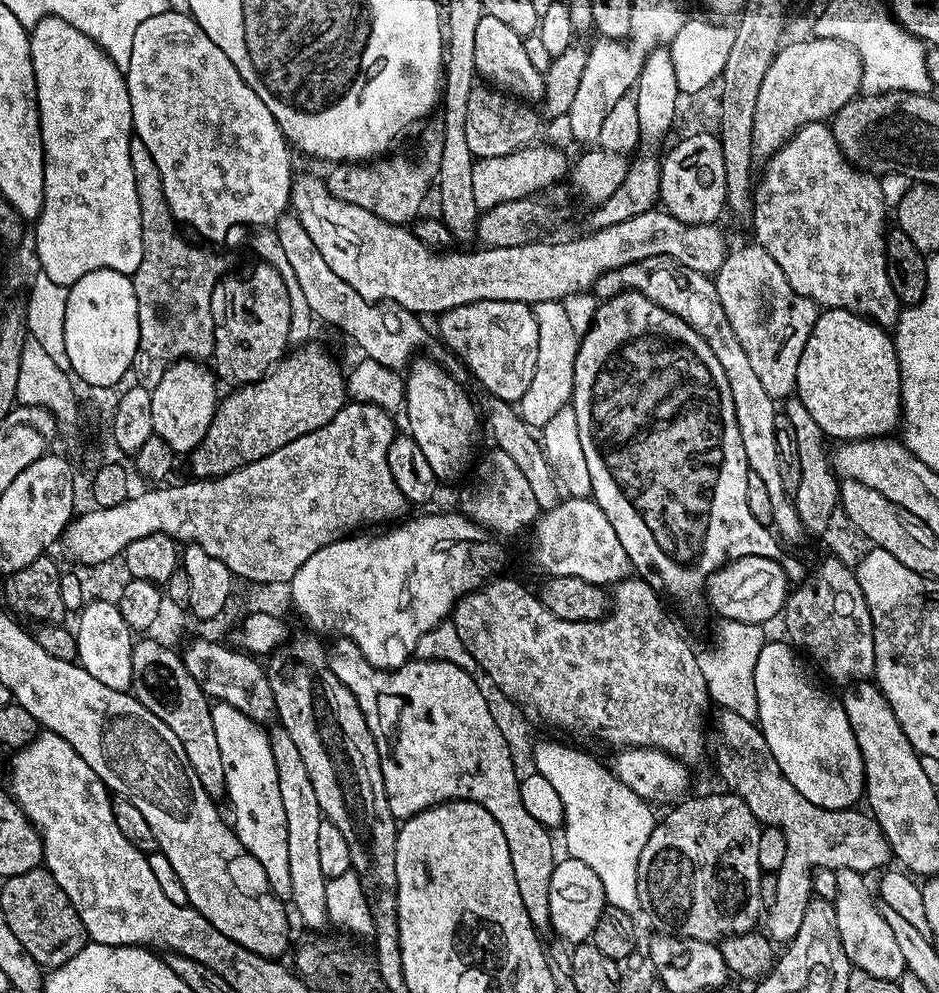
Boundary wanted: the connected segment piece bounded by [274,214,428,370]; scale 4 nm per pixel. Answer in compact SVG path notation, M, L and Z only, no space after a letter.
M295 214L281 216L276 221L274 230L278 234L278 242L282 242L282 250L286 250L286 258L294 269L294 278L298 278L298 286L302 286L302 295L305 296L313 317L317 321L325 320L345 332L361 348L365 357L380 362L384 367L407 369L410 361L419 353L416 351L428 344L428 332L420 325L421 317L397 304L375 304L362 298L362 294L358 294L354 286L342 282L342 278L338 278L338 274L334 274L330 266L326 266L326 258L318 254L318 246L310 242L310 234L302 230L302 222L298 222Z

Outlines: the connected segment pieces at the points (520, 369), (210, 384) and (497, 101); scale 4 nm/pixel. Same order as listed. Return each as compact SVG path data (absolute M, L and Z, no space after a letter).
M521 300L470 302L439 313L438 320L445 346L472 371L485 393L519 402L534 378L534 362L538 362L538 322L532 308Z
M179 360L169 366L166 374L162 374L162 382L150 389L154 435L162 438L162 442L169 444L177 454L191 453L198 442L202 442L210 422L216 416L218 380L209 369L208 373L204 368L207 367L203 363L194 360Z
M473 86L466 101L466 146L470 146L473 157L502 158L514 154L519 148L527 148L541 135L542 120L531 103L509 98L491 86Z

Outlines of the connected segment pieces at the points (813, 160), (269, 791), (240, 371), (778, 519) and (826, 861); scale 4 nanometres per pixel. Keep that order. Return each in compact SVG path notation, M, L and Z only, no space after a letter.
M824 122L807 124L805 128L799 128L770 157L767 164L768 169L765 170L764 177L761 180L759 177L758 185L755 187L750 213L750 221L752 220L752 226L756 230L756 236L754 236L755 243L759 244L761 248L764 248L766 254L770 254L770 258L774 258L774 262L778 262L778 266L782 266L782 274L786 274L786 282L790 282L792 289L798 294L810 298L821 309L845 308L851 312L858 313L859 316L866 317L867 320L872 320L885 330L891 329L896 321L900 319L902 305L894 294L894 286L890 286L890 274L888 273L888 237L886 235L886 229L890 224L890 212L885 207L882 186L880 185L879 179L873 173L861 172L859 168L854 167L841 154L838 142L834 142L834 134L832 133L831 127Z
M224 703L212 704L214 718L214 734L218 738L218 747L222 753L222 770L226 770L226 800L232 803L232 812L236 815L234 831L236 837L246 846L258 862L262 862L262 870L266 870L266 878L272 887L272 893L281 898L290 897L290 857L286 851L286 814L282 811L282 794L278 791L278 770L274 770L274 754L270 750L269 733L259 723L242 714L241 710Z
M256 262L249 272L240 272L237 276L225 275L216 284L212 295L212 333L214 350L211 363L216 364L215 375L223 383L225 380L226 383L232 384L228 386L253 384L255 380L269 375L290 348L290 294L286 294L286 282L282 274L278 274L269 264Z
M655 256L602 274L594 285L595 292L597 301L600 302L623 292L642 294L650 298L650 302L662 306L662 310L670 310L670 314L682 318L682 322L686 322L710 346L710 350L714 350L714 358L718 358L718 362L722 362L722 370L726 370L730 394L734 394L734 414L738 418L738 432L742 434L742 450L746 450L748 471L762 478L770 494L775 531L785 541L805 539L806 533L802 518L798 518L795 499L783 485L782 473L778 470L778 438L774 434L774 418L778 415L777 401L770 394L766 394L762 381L754 375L754 370L750 370L746 350L742 350L742 342L734 338L734 330L730 330L730 322L722 310L722 302L718 302L715 279L703 272L690 270L676 260Z
M721 711L719 715L720 717L716 720L717 726L720 727L720 737L716 740L716 764L720 767L721 778L729 784L725 785L735 795L744 799L746 806L750 806L754 818L759 820L761 825L781 828L786 834L786 862L782 862L782 866L775 873L778 878L778 895L774 898L774 906L766 909L766 915L762 920L762 928L764 924L763 931L769 941L784 946L798 934L798 926L802 926L806 906L813 895L812 875L815 869L849 868L861 874L869 874L868 872L874 871L875 868L884 870L889 867L890 861L893 859L892 847L888 844L884 831L876 825L876 821L867 811L858 812L859 810L855 807L823 809L822 806L808 802L783 776L778 762L774 760L774 756L770 752L766 738L753 721L738 718L738 714L733 712Z

